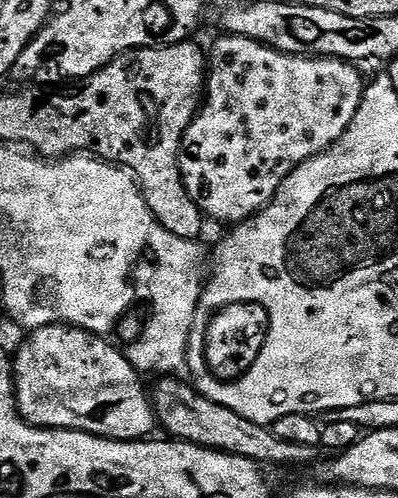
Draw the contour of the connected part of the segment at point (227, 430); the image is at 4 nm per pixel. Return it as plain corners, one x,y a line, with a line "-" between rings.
172,375
165,376
164,381
154,389
154,408
161,426
168,428
167,436
172,439
188,441
192,445
203,445
206,449
218,449
232,453
236,457
245,457
251,461
268,465
308,465
320,457
321,450
315,445
290,443
278,435
267,425
250,423
250,419
242,419
232,409
220,404
219,400
199,397
188,385
183,385

